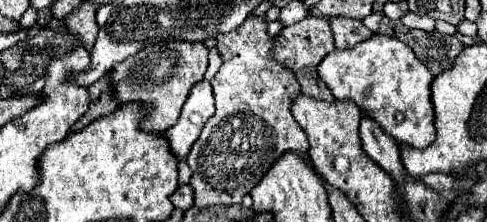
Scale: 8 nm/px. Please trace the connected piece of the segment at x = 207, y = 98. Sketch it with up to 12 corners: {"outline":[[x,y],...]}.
{"outline":[[209,81],[191,89],[163,137],[177,159],[189,155],[215,103]]}

